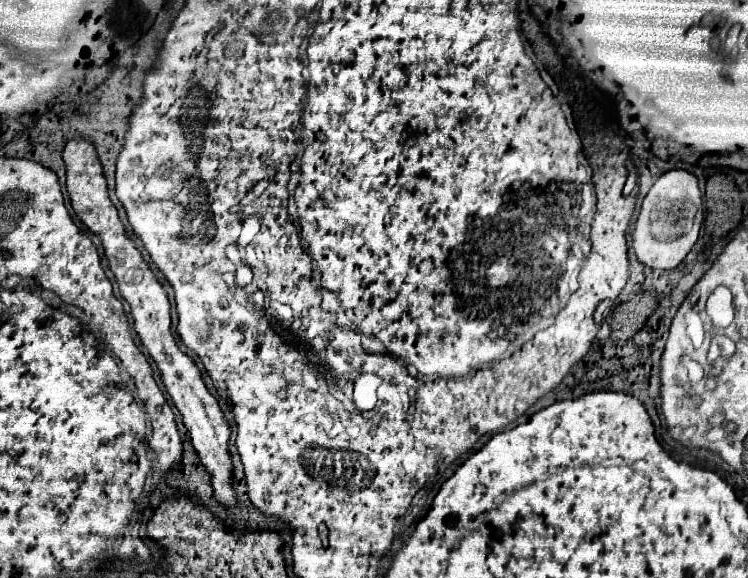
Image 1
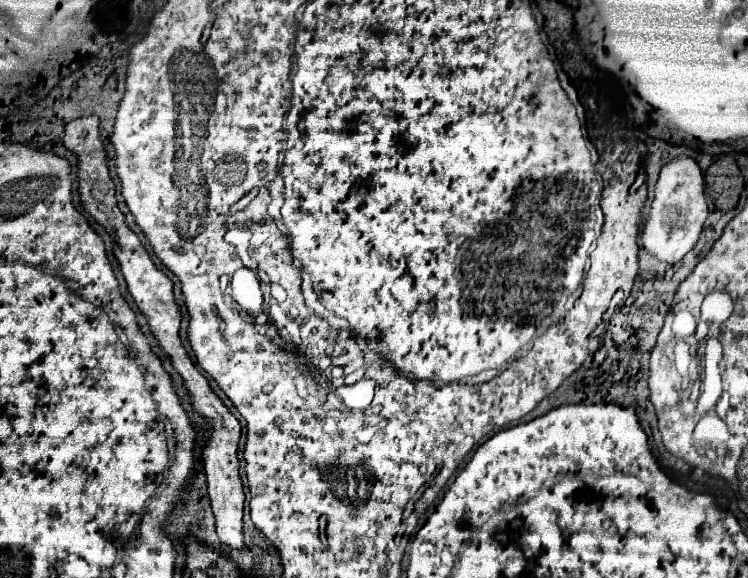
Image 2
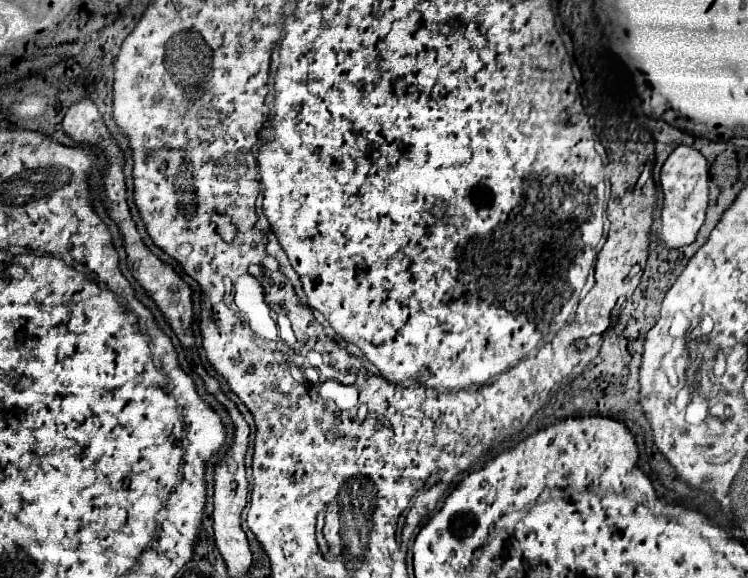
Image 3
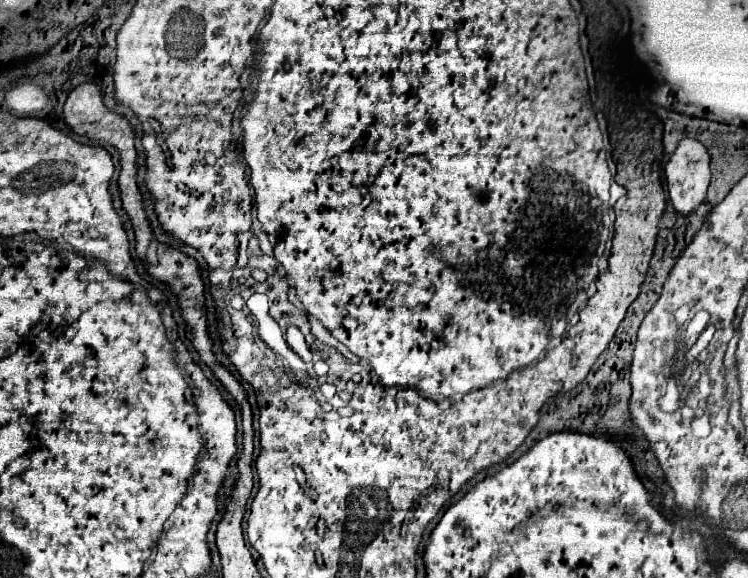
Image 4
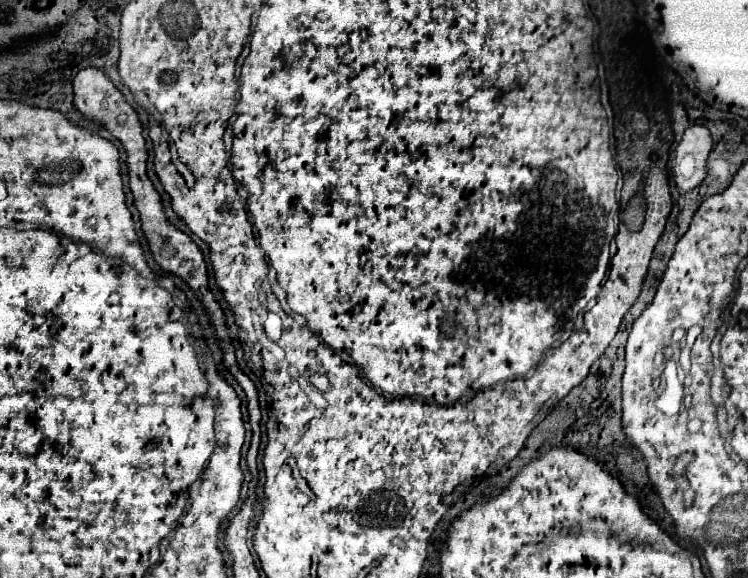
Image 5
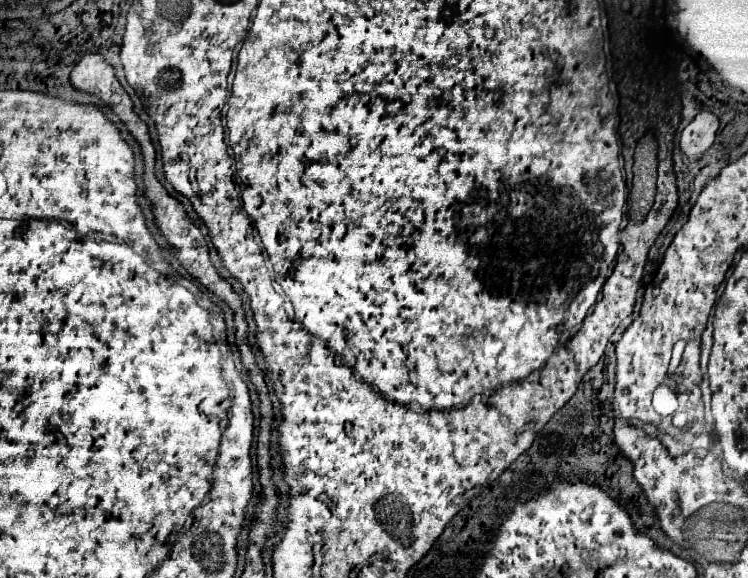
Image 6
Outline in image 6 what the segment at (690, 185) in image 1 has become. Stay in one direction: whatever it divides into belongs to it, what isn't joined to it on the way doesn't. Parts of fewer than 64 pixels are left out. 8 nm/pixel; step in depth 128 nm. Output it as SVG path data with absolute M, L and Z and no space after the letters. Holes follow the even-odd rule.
M702 110L696 114L696 118L682 130L680 136L680 148L688 162L696 162L714 144L718 128L720 118L714 112Z

